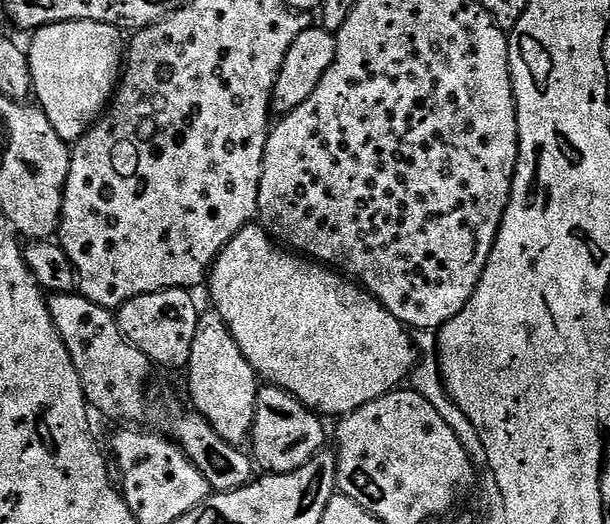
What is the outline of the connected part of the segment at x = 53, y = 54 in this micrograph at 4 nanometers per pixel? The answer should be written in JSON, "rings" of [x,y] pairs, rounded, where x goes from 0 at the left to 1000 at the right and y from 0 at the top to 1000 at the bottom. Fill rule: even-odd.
{"rings":[[[111,38],[62,53],[52,69],[44,97],[59,197],[100,267],[125,271],[166,227],[189,181],[202,137],[200,55],[169,42]]]}

